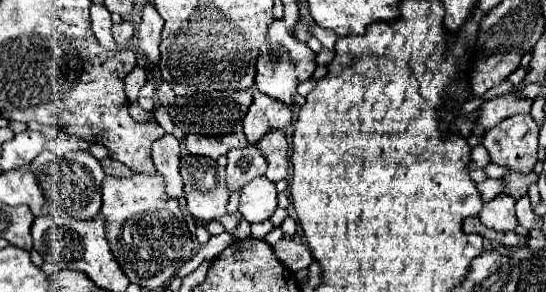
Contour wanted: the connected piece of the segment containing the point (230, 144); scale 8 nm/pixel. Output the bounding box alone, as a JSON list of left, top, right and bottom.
[185,133,247,159]

